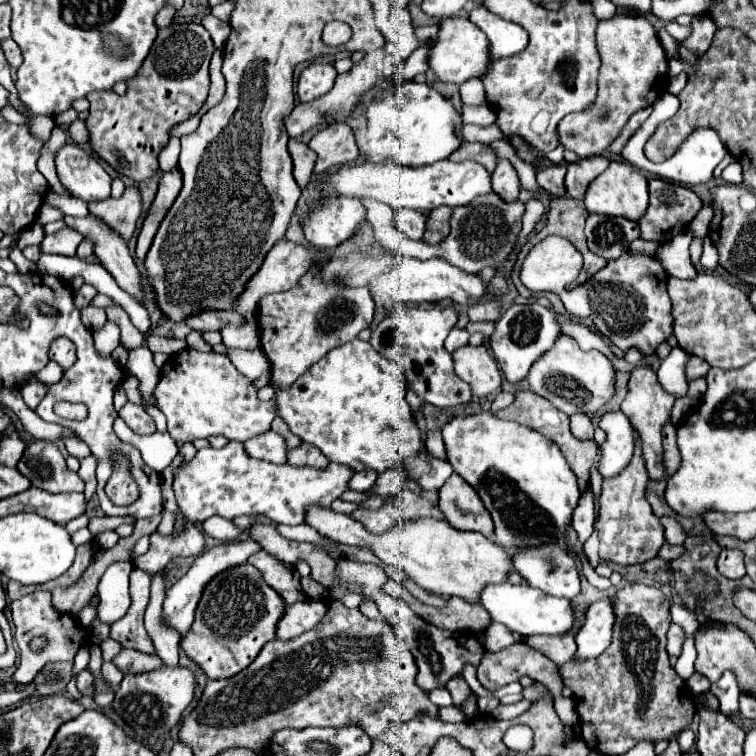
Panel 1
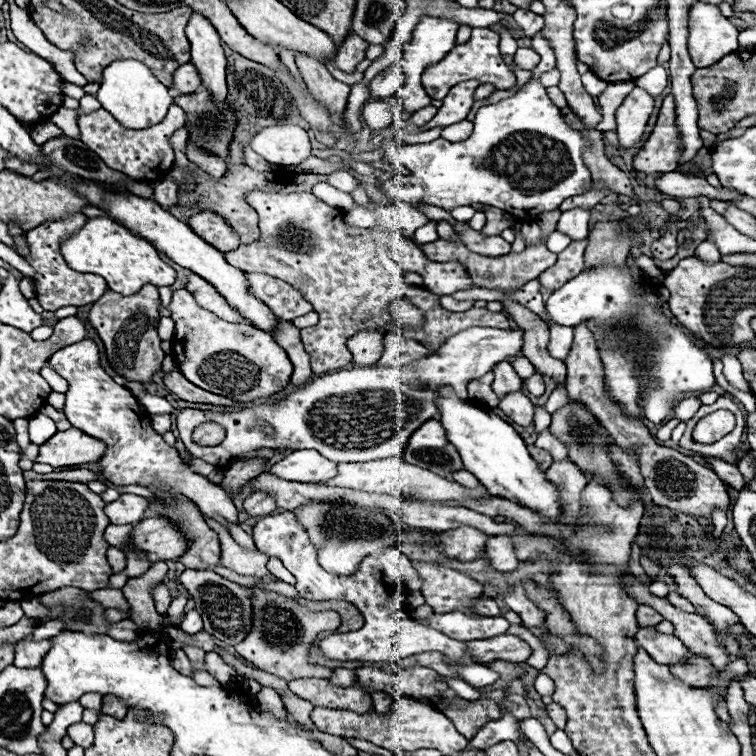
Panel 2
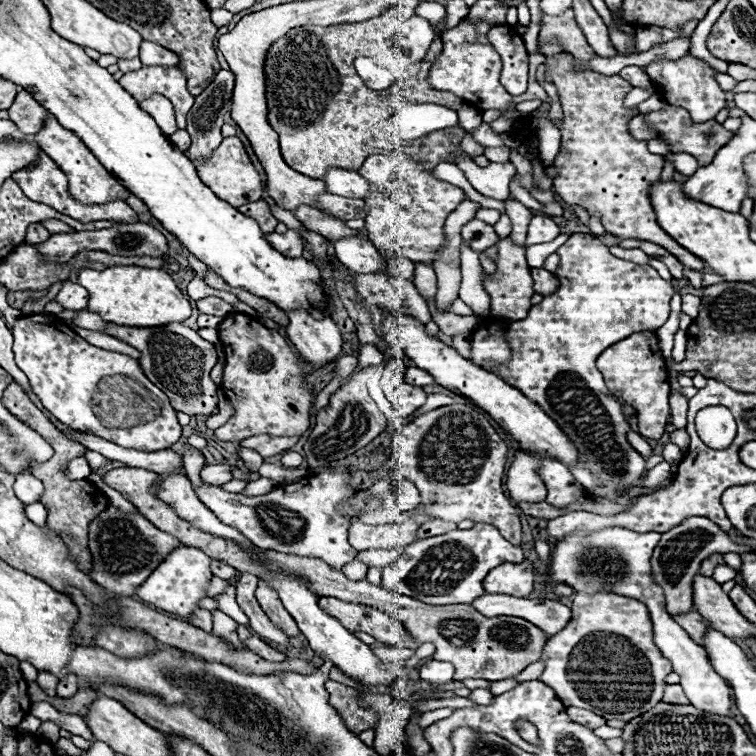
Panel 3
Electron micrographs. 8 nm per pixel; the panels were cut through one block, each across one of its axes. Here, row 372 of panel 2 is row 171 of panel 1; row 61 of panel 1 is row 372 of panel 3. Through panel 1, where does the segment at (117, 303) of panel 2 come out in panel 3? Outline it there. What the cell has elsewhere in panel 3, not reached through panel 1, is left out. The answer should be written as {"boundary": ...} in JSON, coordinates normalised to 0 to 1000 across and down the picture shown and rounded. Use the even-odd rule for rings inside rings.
{"boundary":[[[143,429],[140,442],[172,455],[185,463],[185,484],[190,495],[225,526],[230,542],[243,545],[249,550],[278,550],[288,537],[288,516],[291,511],[278,500],[278,489],[286,481],[286,460],[283,455],[267,450],[262,439],[251,437],[243,429],[220,429],[209,434],[169,434]]]}

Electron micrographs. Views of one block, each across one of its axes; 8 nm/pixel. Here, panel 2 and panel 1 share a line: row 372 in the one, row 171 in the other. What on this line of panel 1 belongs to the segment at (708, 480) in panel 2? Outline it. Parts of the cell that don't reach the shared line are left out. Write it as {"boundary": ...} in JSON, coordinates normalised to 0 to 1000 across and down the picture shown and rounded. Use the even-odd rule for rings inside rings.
{"boundary":[[[780,206],[780,209],[767,209],[759,217],[751,217],[751,230],[749,230],[749,251],[754,262],[770,265],[775,257],[778,243],[794,233],[807,220],[807,209],[802,206]]]}

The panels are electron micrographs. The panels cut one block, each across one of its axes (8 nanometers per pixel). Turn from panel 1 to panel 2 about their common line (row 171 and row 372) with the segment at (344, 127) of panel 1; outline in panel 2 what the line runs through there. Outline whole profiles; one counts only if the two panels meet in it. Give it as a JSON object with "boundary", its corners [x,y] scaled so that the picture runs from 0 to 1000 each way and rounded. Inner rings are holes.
{"boundary":[[[331,254],[328,265],[336,275],[360,275],[360,286],[347,291],[344,317],[320,323],[296,339],[320,360],[347,360],[386,376],[415,405],[422,427],[398,435],[397,443],[405,466],[410,466],[410,479],[418,497],[458,487],[466,479],[466,468],[458,463],[458,450],[484,434],[508,434],[511,421],[503,418],[524,394],[561,394],[566,413],[574,413],[566,418],[566,423],[574,423],[574,429],[566,429],[566,444],[553,444],[553,452],[574,463],[582,460],[582,455],[587,455],[595,444],[624,431],[675,437],[667,413],[646,413],[643,407],[622,407],[616,413],[585,410],[577,397],[579,392],[574,392],[571,399],[569,386],[534,373],[529,352],[505,325],[495,320],[489,302],[455,299],[455,280],[423,267],[410,254]]]}

